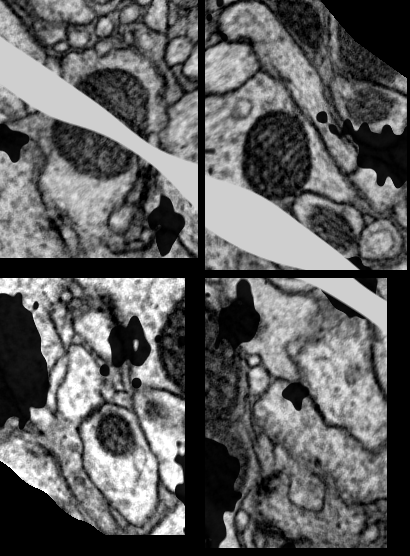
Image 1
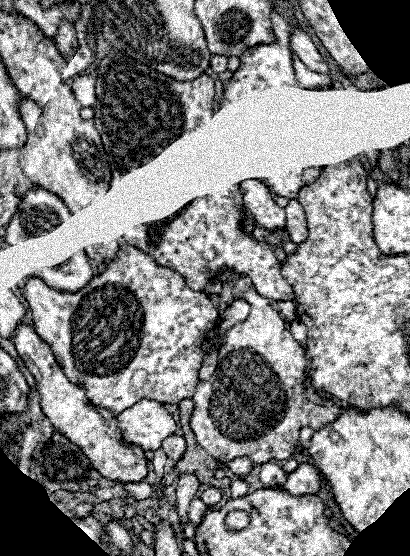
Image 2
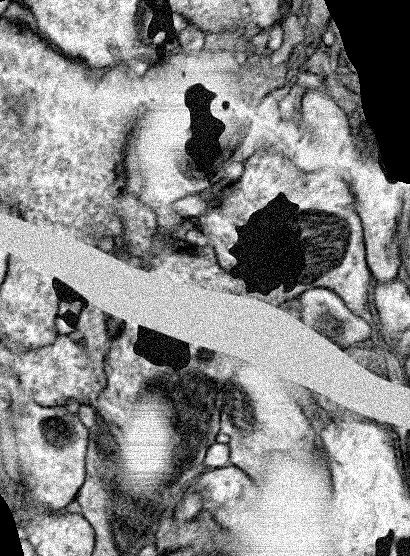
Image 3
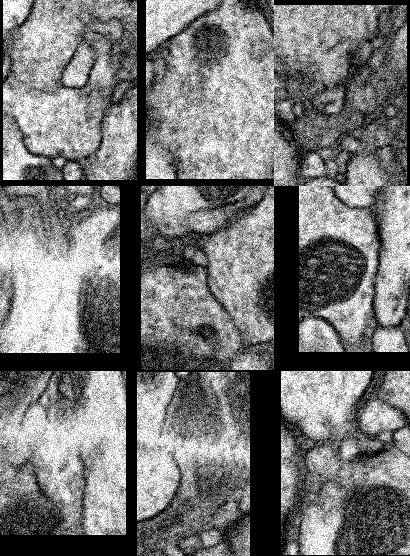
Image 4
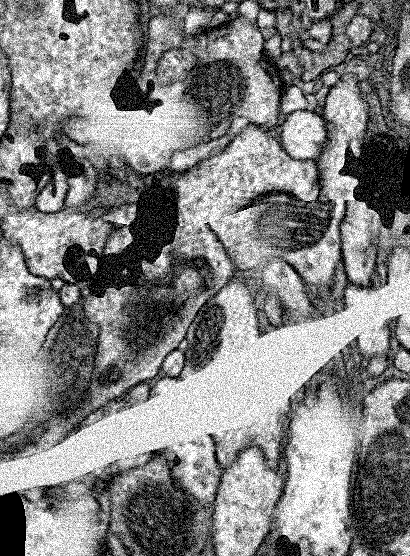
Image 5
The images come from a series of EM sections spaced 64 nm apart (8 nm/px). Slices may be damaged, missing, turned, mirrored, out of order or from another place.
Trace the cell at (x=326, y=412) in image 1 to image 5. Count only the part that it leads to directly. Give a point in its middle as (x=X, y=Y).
(x=244, y=511)

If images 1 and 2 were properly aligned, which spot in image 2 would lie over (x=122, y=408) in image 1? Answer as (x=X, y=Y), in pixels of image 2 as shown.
(x=223, y=54)

